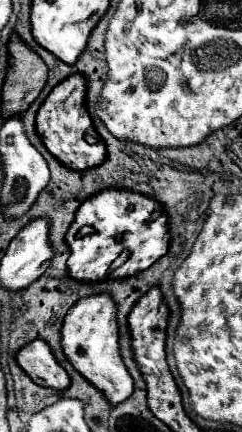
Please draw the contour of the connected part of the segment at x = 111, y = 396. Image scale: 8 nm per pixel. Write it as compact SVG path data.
M102 293L80 299L66 313L60 333L62 333L62 351L66 359L88 383L92 383L98 391L104 393L106 401L112 407L126 401L132 395L134 389L132 377L130 373L126 373L126 367L118 357L118 323L116 323L114 301L110 301L110 297Z

